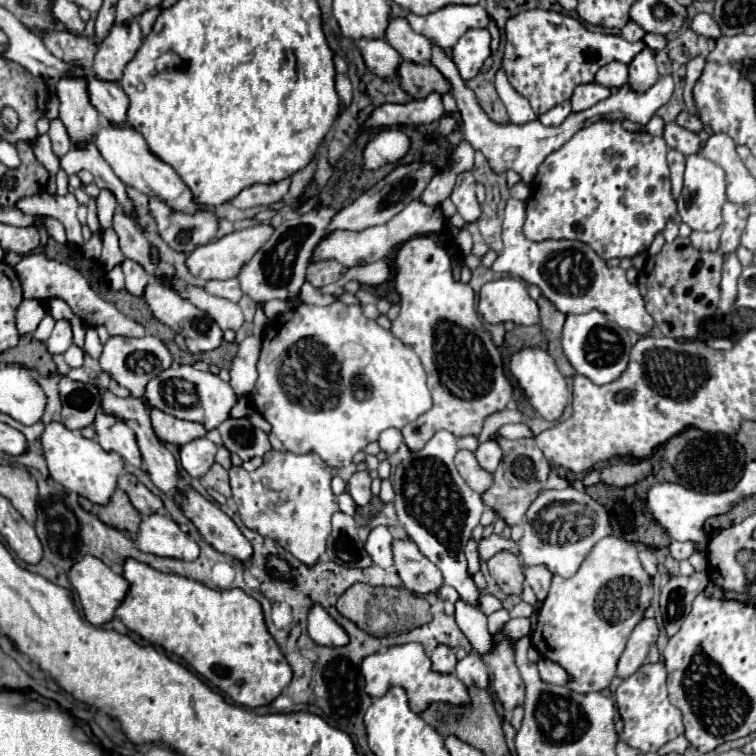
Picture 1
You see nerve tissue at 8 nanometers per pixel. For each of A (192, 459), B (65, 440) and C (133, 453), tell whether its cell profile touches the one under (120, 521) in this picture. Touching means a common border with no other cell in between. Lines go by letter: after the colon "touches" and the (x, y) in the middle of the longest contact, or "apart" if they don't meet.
A: apart
B: touches (106, 502)
C: apart

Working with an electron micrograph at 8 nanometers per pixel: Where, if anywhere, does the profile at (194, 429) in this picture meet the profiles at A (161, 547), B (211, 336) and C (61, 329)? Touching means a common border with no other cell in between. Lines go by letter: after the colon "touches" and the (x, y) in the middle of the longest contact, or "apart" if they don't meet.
A: apart
B: apart
C: apart

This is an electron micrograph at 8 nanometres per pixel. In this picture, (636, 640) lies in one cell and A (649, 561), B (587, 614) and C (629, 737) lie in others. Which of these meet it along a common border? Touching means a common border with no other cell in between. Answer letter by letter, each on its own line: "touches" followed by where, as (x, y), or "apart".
A: apart
B: touches (625, 645)
C: touches (635, 671)

